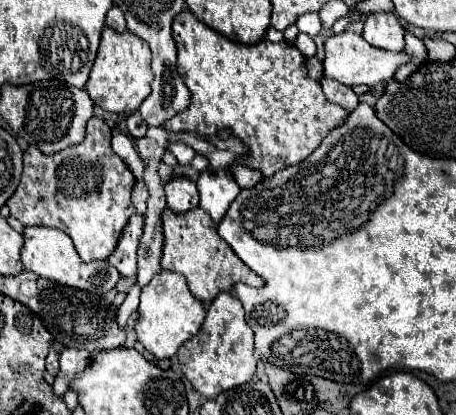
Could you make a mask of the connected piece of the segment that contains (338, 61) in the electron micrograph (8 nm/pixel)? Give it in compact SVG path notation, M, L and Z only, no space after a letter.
M341 32L337 36L331 36L325 40L325 58L323 58L323 76L337 80L345 86L357 86L357 84L367 84L375 86L381 82L389 82L395 74L395 70L401 64L407 64L409 56L403 54L387 54L387 50L375 50L375 46L367 44L359 34L355 32Z

